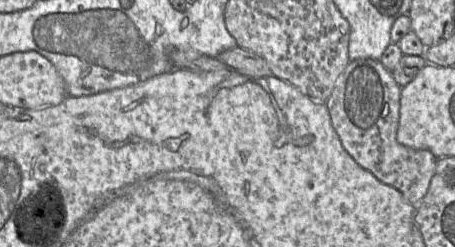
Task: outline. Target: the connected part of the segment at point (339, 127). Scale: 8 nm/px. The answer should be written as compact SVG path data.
M360 58L349 61L337 78L325 104L332 126L347 153L381 182L398 189L416 206L426 195L435 173L436 158L429 150L413 149L397 141L402 87L380 60Z

